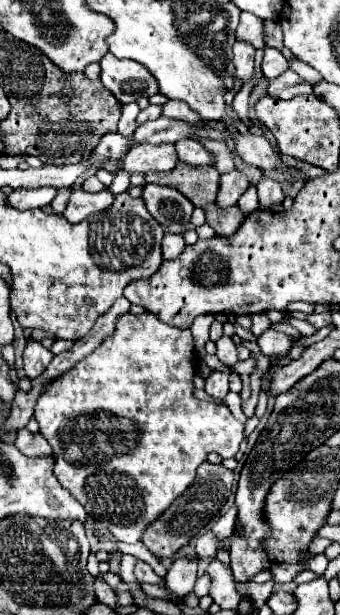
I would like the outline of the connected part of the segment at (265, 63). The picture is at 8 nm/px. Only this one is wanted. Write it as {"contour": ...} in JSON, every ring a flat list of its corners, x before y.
{"contour":[[272,47,264,49,264,59,262,59,262,73,266,79,274,79,278,75,282,75,288,69,288,59]]}

